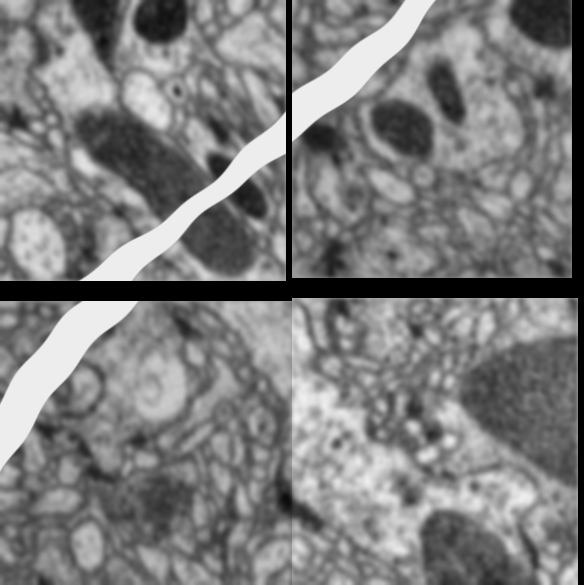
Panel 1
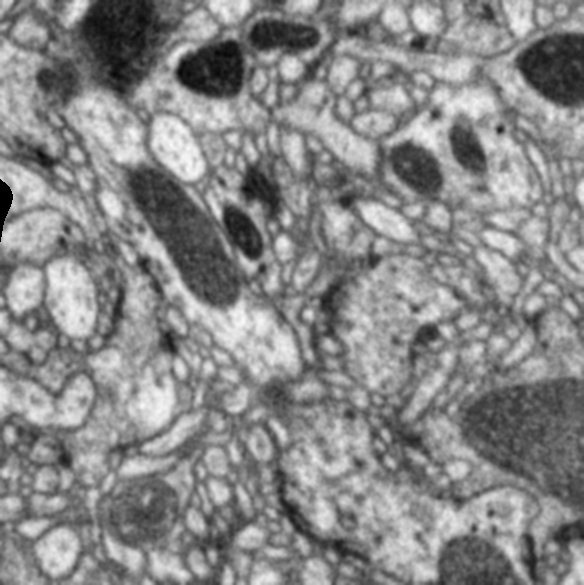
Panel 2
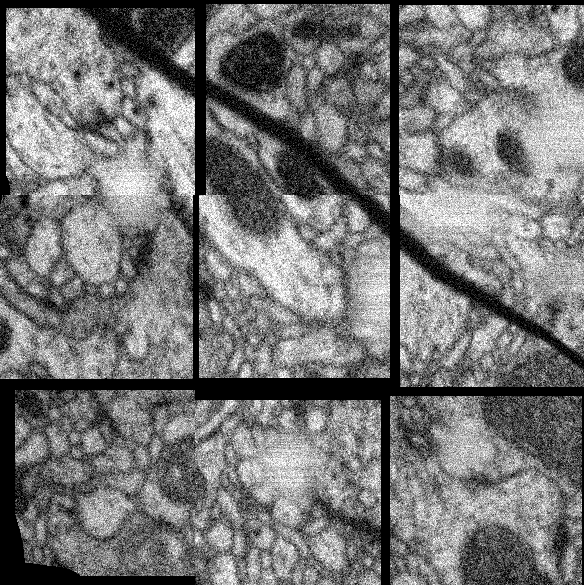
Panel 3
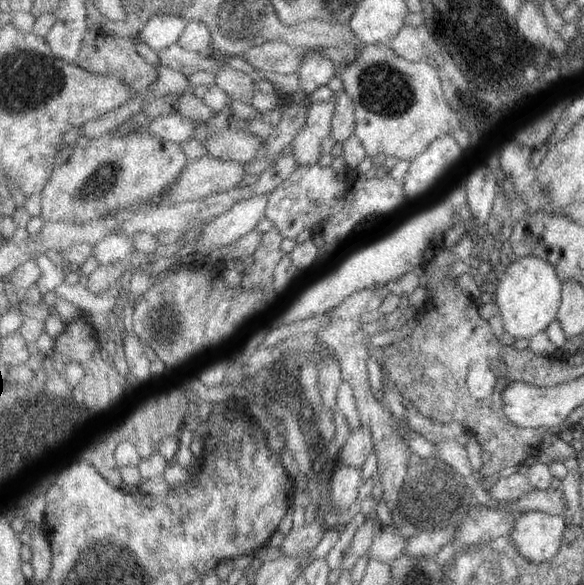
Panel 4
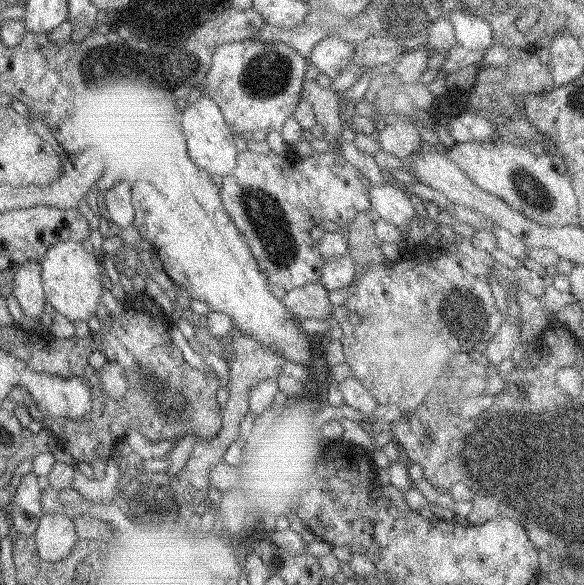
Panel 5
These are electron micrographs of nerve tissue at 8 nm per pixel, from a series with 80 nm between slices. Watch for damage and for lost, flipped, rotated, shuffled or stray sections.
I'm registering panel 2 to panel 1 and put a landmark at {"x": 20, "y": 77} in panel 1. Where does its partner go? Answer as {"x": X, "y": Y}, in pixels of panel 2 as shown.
{"x": 37, "y": 108}

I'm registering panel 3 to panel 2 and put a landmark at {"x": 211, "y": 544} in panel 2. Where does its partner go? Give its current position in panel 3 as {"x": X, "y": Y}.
{"x": 244, "y": 524}

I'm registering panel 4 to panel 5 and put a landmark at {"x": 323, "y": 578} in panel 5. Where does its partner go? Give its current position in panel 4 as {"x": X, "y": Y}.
{"x": 257, "y": 581}

